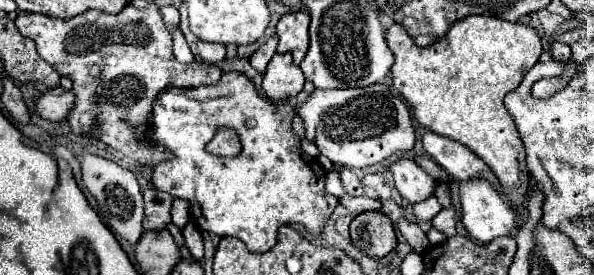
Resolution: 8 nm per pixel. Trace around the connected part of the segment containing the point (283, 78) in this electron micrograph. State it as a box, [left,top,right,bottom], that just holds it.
[263,54,305,100]

